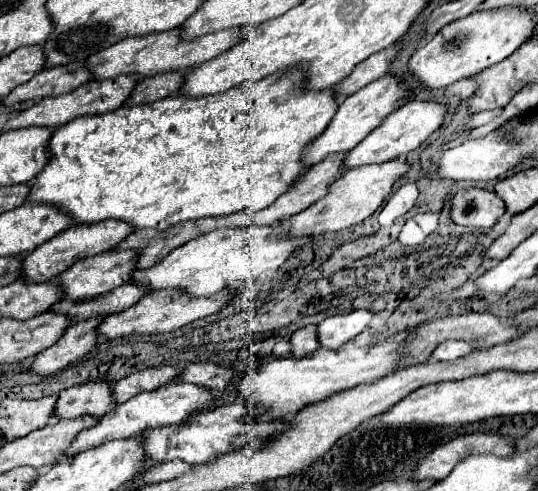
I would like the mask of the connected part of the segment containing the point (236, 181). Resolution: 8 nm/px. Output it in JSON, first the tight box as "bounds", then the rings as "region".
{"bounds":[26,71,336,231],"region":[[[286,71],[286,73],[278,73],[278,75],[270,75],[262,81],[248,81],[248,83],[240,83],[224,93],[216,93],[216,95],[204,95],[198,99],[190,99],[190,97],[166,97],[160,99],[156,103],[148,103],[148,105],[140,105],[140,107],[118,107],[116,111],[104,113],[104,115],[92,115],[92,117],[78,117],[66,125],[62,125],[60,129],[56,129],[50,137],[48,143],[48,163],[46,167],[30,181],[30,193],[26,197],[26,205],[52,205],[58,207],[60,211],[66,211],[70,215],[70,219],[74,221],[74,225],[94,225],[106,219],[118,219],[128,223],[132,229],[158,229],[158,231],[166,231],[178,223],[190,221],[190,219],[202,219],[202,217],[222,217],[222,215],[230,215],[236,211],[242,211],[246,207],[252,207],[254,211],[260,211],[268,205],[274,203],[276,197],[280,197],[284,191],[290,189],[290,185],[304,173],[304,167],[300,165],[300,153],[302,149],[314,141],[330,123],[332,115],[336,113],[336,99],[332,95],[332,89],[326,91],[304,91],[302,89],[302,77],[300,71]]]}

